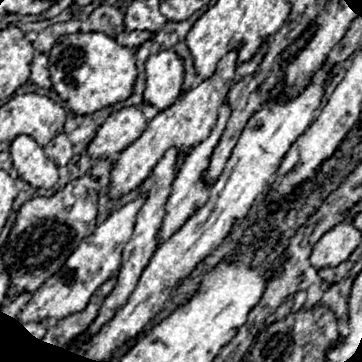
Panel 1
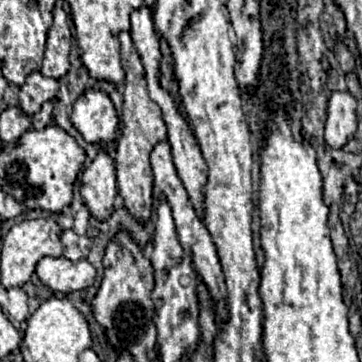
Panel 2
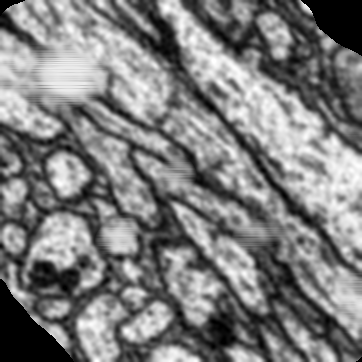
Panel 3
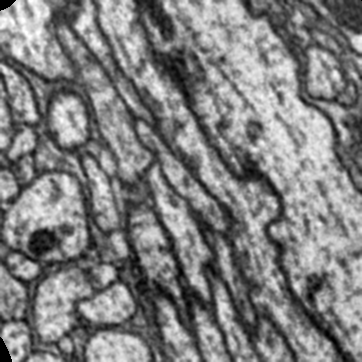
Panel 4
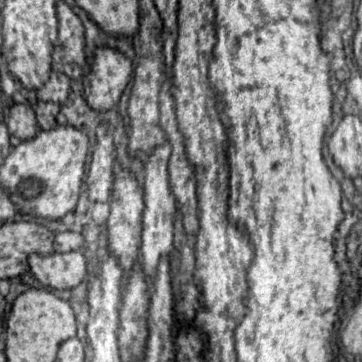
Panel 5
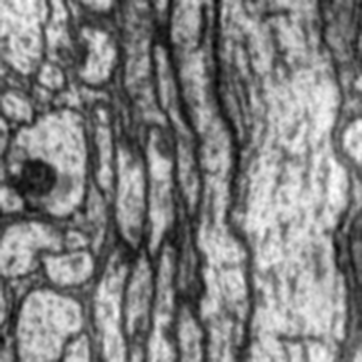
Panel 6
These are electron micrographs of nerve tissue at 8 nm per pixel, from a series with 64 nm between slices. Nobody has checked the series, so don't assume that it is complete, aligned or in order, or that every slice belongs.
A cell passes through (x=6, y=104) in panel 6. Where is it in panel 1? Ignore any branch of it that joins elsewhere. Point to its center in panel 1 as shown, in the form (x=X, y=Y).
(x=107, y=19)

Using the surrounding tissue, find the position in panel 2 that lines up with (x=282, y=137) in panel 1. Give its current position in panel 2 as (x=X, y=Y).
(x=221, y=79)

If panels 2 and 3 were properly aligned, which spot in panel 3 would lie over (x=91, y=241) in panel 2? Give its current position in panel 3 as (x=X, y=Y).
(x=146, y=283)

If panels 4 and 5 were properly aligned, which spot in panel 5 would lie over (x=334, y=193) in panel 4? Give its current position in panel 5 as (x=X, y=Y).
(x=308, y=257)

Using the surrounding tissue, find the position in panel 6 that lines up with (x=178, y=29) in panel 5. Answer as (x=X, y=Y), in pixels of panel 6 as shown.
(x=169, y=20)

